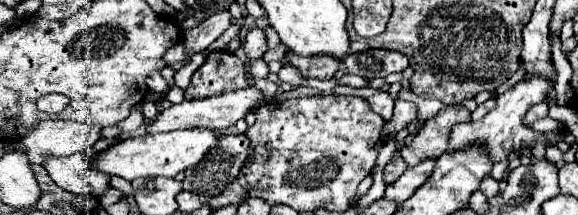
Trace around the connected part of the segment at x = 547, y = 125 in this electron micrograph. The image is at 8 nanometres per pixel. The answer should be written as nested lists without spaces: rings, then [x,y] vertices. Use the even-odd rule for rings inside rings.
[[[544,117],[544,119],[536,121],[536,123],[530,125],[530,127],[532,127],[532,129],[538,129],[538,131],[542,131],[542,133],[556,133],[556,131],[562,131],[562,129],[560,129],[560,121],[550,119],[550,117]]]

